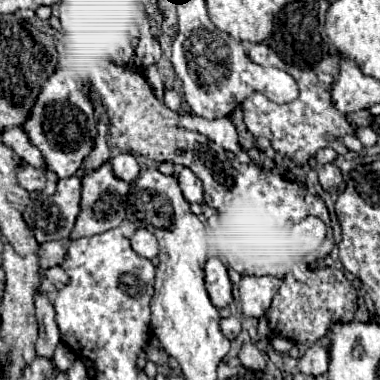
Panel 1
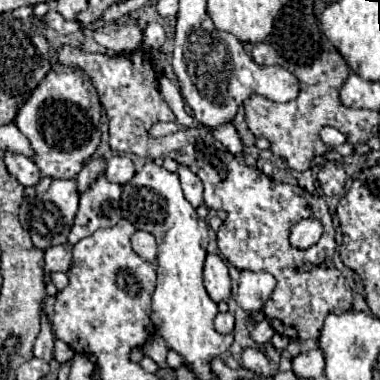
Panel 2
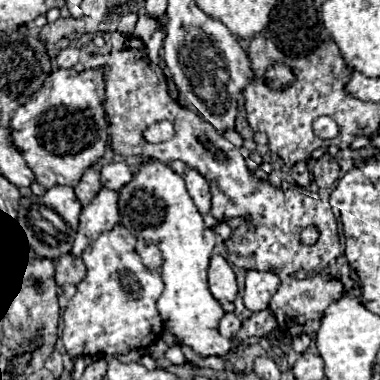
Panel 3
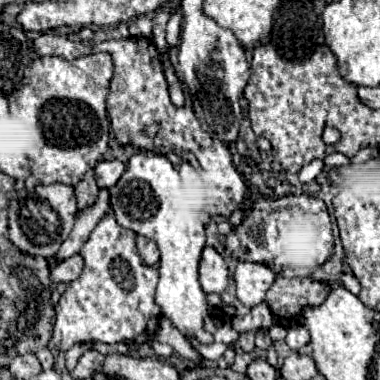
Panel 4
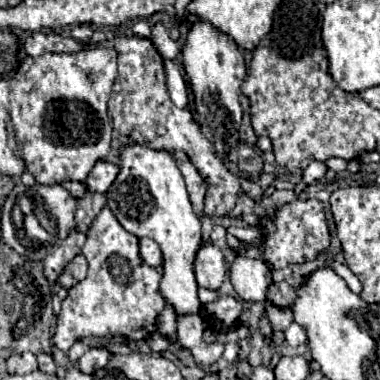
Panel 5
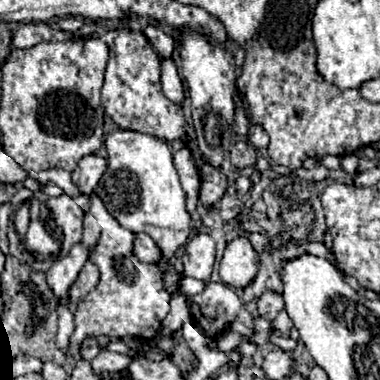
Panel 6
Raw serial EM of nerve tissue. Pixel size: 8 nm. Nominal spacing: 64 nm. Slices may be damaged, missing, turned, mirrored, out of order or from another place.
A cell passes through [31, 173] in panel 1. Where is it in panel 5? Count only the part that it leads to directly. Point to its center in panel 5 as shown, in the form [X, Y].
[4, 147]

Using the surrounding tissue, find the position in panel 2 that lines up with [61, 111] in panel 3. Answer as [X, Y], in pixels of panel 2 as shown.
[59, 104]

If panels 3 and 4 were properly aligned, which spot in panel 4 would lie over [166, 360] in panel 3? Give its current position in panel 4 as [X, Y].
[161, 358]

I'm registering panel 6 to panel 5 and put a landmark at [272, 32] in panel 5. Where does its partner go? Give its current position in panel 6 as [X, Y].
[264, 26]

